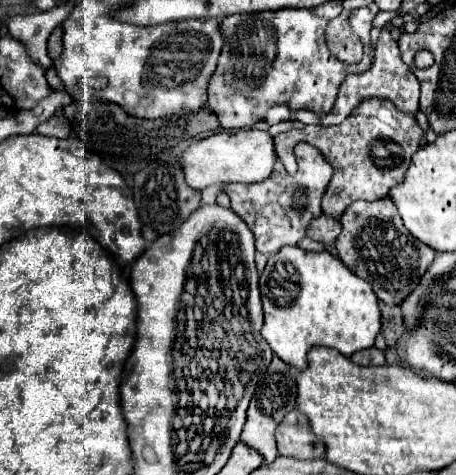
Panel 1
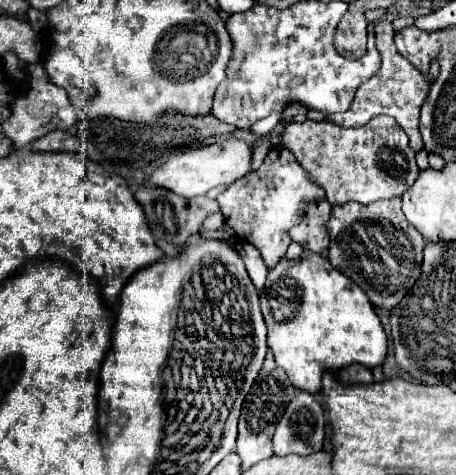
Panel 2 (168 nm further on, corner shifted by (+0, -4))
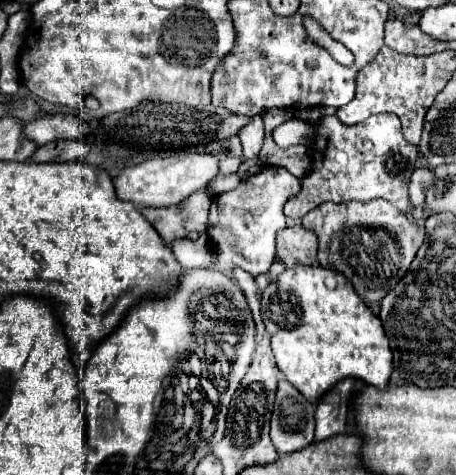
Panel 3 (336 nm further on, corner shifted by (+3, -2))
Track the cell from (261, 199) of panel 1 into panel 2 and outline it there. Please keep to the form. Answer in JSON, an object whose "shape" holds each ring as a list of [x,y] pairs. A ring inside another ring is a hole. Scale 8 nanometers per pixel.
{"shape":[[[273,148],[265,156],[259,170],[231,184],[223,194],[217,196],[217,202],[221,206],[225,224],[231,226],[241,240],[255,246],[261,252],[265,266],[271,270],[285,256],[291,244],[287,230],[303,218],[309,202],[323,196],[325,190],[309,180],[307,172],[295,160],[291,150]]]}

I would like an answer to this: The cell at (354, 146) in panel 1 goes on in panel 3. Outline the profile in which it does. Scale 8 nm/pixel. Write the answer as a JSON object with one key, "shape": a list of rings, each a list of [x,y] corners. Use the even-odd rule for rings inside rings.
{"shape":[[[378,114],[366,122],[346,126],[338,116],[324,116],[314,124],[312,168],[302,178],[302,190],[284,206],[284,214],[292,220],[302,220],[306,212],[322,202],[374,200],[386,198],[406,214],[410,208],[408,184],[418,158],[418,148],[408,144],[402,136],[400,118],[396,114]]]}

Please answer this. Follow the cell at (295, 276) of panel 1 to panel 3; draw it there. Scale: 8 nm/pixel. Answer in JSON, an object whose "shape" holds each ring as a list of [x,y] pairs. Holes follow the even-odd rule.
{"shape":[[[322,266],[286,268],[264,288],[260,306],[262,322],[272,336],[278,368],[312,402],[346,376],[386,388],[392,374],[392,350],[386,342],[382,322],[358,298],[358,292],[342,274]],[[328,276],[334,276],[334,288],[326,284]]]}

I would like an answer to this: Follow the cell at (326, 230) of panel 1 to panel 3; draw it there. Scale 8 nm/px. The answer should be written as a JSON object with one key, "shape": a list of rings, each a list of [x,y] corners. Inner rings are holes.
{"shape":[[[292,226],[284,228],[276,236],[276,256],[286,262],[286,266],[298,266],[298,264],[318,264],[318,238],[312,230],[304,226]]]}

